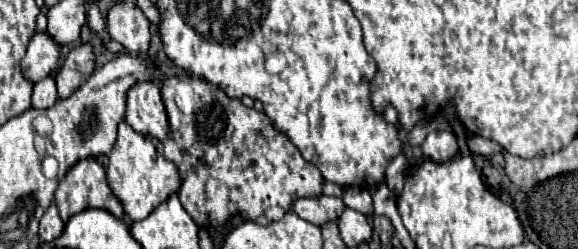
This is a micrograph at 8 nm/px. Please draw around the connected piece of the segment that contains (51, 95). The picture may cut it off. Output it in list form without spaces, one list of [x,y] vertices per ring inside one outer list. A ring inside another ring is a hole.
[[[51,76],[35,84],[35,88],[33,88],[33,106],[35,108],[51,108],[51,104],[55,104],[55,100],[57,100],[57,84]]]

